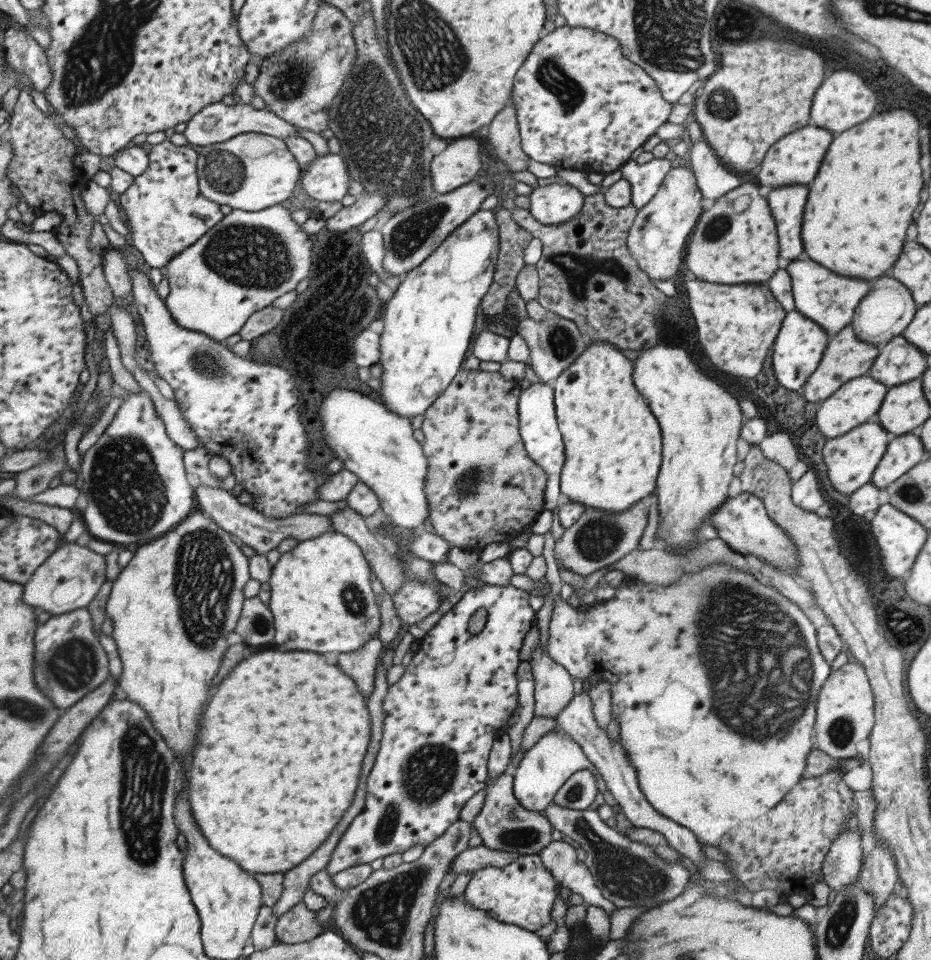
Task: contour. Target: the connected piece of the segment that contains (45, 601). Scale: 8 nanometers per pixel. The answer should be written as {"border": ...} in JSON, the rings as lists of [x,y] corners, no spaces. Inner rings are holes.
{"border":[[[73,542],[59,544],[29,577],[29,580],[22,584],[21,600],[37,611],[48,612],[50,616],[87,607],[99,590],[99,586],[106,580],[103,557],[104,555],[95,554],[87,547]]]}

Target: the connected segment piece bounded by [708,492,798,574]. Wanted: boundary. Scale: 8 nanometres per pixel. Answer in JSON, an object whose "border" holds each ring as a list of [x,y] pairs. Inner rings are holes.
{"border":[[[742,492],[735,497],[727,497],[709,516],[708,521],[717,531],[717,536],[728,547],[751,556],[761,563],[794,574],[796,569],[796,548],[790,538],[767,516],[764,504],[753,493]]]}

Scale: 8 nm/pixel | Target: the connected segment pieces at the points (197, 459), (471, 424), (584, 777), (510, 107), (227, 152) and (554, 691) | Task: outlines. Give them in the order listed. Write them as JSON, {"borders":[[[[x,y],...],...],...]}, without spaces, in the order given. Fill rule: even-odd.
{"borders":[[[[199,445],[189,451],[183,450],[182,455],[186,479],[192,487],[202,484],[209,488],[222,488],[222,480],[207,469],[207,462],[211,454],[205,450],[205,447]]],[[[461,369],[457,372],[449,386],[431,403],[429,408],[422,414],[421,442],[422,453],[427,459],[426,473],[424,476],[424,495],[428,506],[428,519],[433,532],[446,540],[450,546],[465,547],[477,546],[484,548],[491,542],[509,542],[520,533],[523,533],[534,521],[534,518],[544,509],[544,491],[547,490],[547,475],[544,470],[537,466],[525,452],[520,435],[518,434],[517,401],[520,395],[520,386],[516,381],[505,380],[498,372],[481,372],[481,370]]],[[[583,769],[567,777],[567,781],[553,796],[552,802],[565,809],[587,810],[597,793],[595,777],[587,769]]],[[[508,102],[492,119],[487,125],[487,144],[495,152],[498,162],[503,162],[509,171],[520,171],[526,170],[526,160],[528,156],[521,150],[520,147],[520,136],[518,133],[517,119],[516,119],[516,108],[512,102]]],[[[247,131],[236,134],[221,142],[202,146],[197,150],[196,177],[200,193],[215,204],[225,204],[229,208],[245,212],[257,212],[270,206],[278,205],[283,200],[290,200],[293,188],[298,185],[300,168],[296,158],[290,153],[286,144],[274,136],[260,132]]],[[[537,643],[530,652],[528,663],[534,680],[534,716],[547,717],[554,720],[557,713],[574,695],[573,678],[570,678],[568,672],[548,655],[544,646],[541,646],[540,643]]]]}

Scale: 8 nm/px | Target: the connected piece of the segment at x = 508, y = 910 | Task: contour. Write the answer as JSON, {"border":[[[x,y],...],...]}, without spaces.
{"border":[[[520,855],[503,867],[489,866],[471,872],[463,898],[475,910],[483,910],[489,918],[535,931],[551,921],[551,908],[559,886],[542,865],[540,856]]]}

